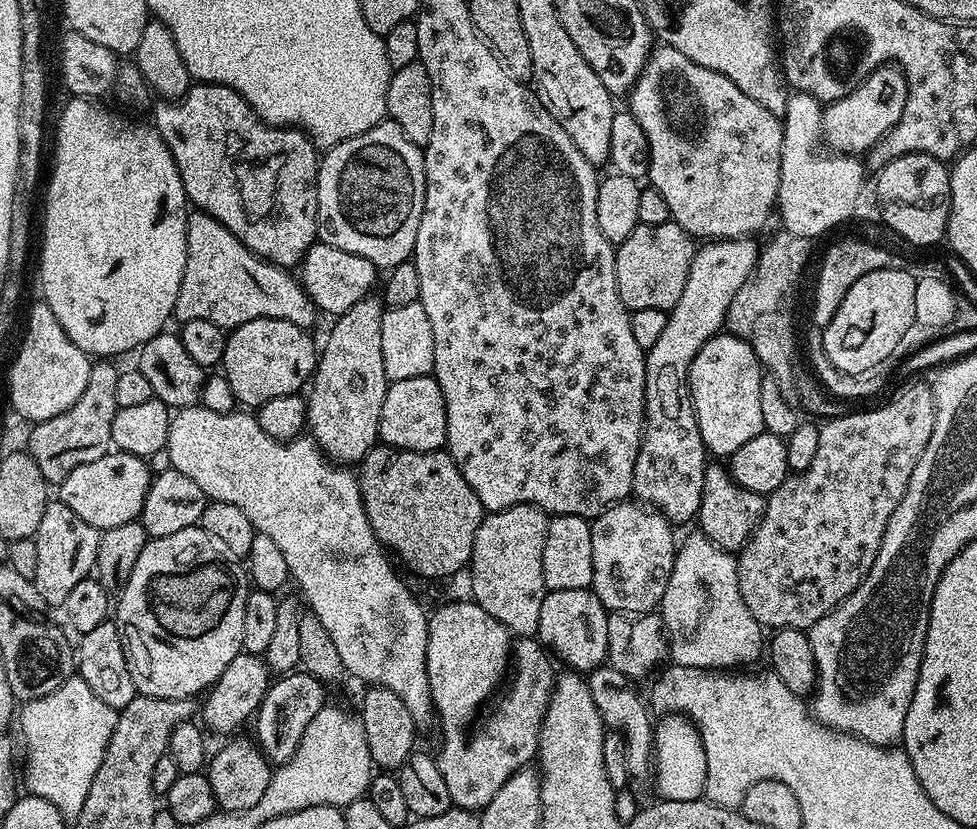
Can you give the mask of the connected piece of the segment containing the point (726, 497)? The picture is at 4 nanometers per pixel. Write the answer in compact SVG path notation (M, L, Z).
M709 463L704 470L704 485L698 513L698 525L700 524L700 526L698 528L710 542L728 553L736 554L747 544L748 539L752 537L756 527L763 520L766 500L761 493L751 492L738 486L731 471L725 465L724 468L720 465L723 463L712 463Z

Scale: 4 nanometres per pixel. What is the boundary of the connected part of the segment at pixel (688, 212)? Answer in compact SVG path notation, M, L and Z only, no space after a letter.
M667 46L653 47L627 100L627 107L648 139L647 183L670 206L671 223L682 226L693 238L701 236L704 242L755 237L777 207L784 145L781 117L742 94L726 74L706 70L706 66L690 62L686 54Z

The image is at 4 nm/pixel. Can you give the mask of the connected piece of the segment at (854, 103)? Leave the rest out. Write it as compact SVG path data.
M889 62L876 68L850 95L831 101L821 111L820 135L823 143L836 154L866 154L896 125L898 118L902 118L907 93L904 72L895 63Z

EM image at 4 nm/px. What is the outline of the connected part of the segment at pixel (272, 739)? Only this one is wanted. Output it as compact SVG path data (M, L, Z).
M293 670L281 675L279 680L280 688L269 687L268 693L264 695L260 709L256 711L254 717L255 743L260 745L260 751L276 766L286 763L294 754L294 750L298 750L298 742L302 738L302 734L306 734L306 726L310 726L314 714L318 714L318 710L322 710L326 706L325 685L309 672Z

